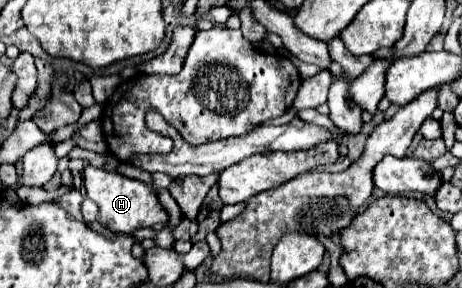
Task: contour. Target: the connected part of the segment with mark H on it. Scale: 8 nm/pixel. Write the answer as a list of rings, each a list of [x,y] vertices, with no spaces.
[[[88,165],[84,169],[84,187],[88,191],[88,197],[100,207],[98,221],[114,233],[132,233],[140,227],[152,227],[156,223],[168,221],[168,213],[158,201],[156,189],[148,183],[128,179],[120,173],[112,173],[112,171],[104,171]]]

